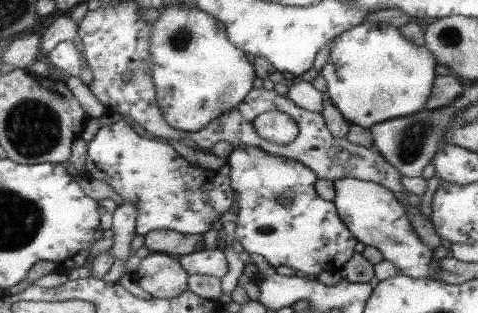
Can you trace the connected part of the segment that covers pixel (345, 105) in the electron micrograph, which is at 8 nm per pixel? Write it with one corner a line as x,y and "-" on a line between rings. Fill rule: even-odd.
375,21
353,25
332,39
332,42
329,57
320,75
325,78
327,87
325,96
351,124
371,128
371,125
382,123
384,120
411,116
425,109
425,102
435,83
435,66
438,65
435,55
427,49
425,44
417,45
405,39
399,28
392,24

